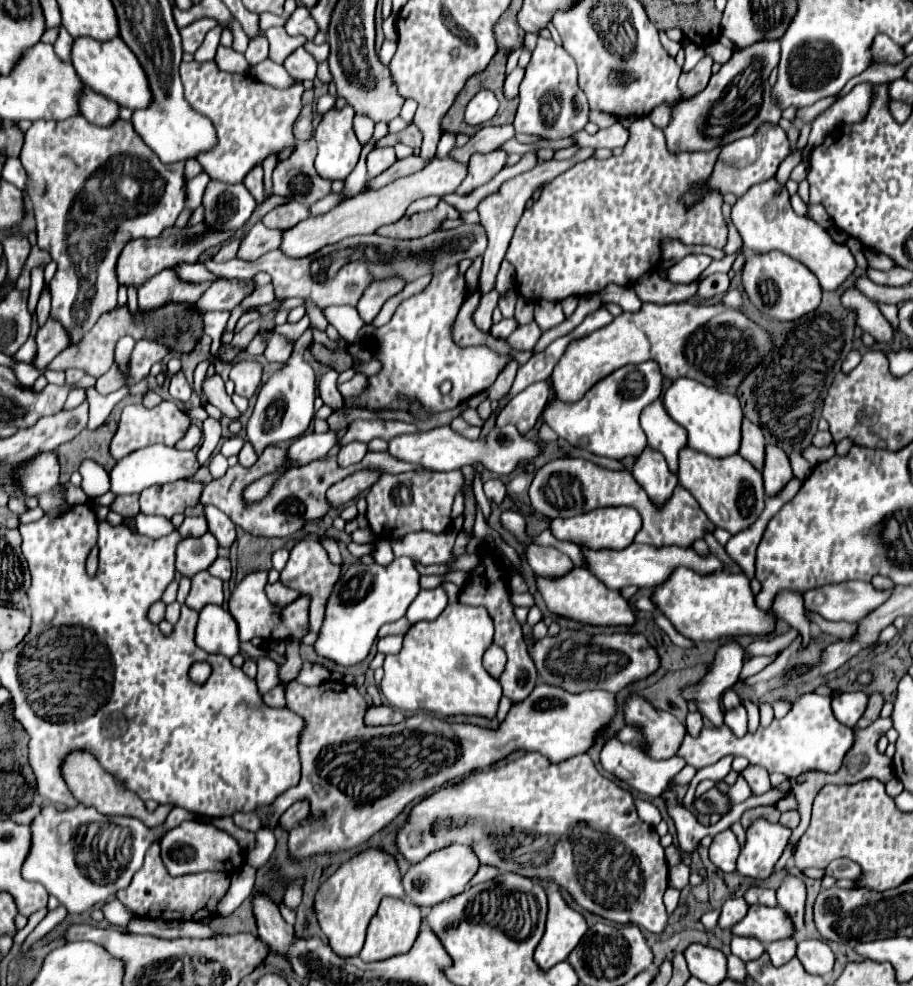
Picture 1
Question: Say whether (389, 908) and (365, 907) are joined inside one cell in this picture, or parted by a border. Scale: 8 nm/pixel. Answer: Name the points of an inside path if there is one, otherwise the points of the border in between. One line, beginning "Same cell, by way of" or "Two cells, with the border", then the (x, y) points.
Two cells, with the border (359, 955), (365, 944), (368, 926), (371, 919), (376, 915), (380, 902), (385, 897), (404, 898)

